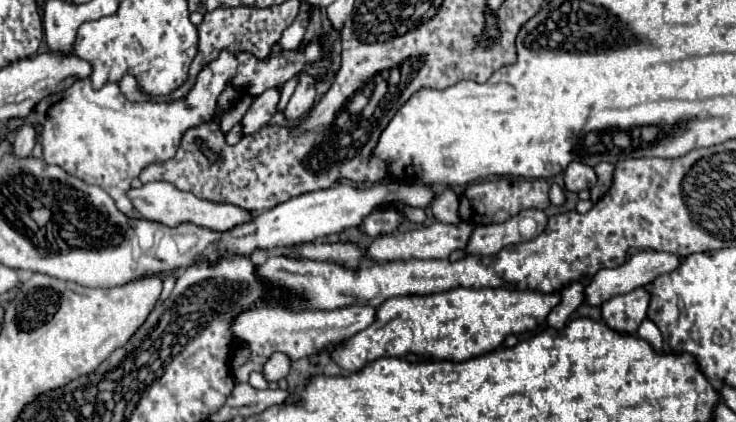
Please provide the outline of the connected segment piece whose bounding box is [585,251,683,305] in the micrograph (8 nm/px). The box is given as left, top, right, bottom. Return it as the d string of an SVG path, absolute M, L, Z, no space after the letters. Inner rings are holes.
M639 251L625 265L615 269L601 269L593 281L585 287L587 301L591 305L603 305L615 295L629 293L637 287L645 287L655 277L675 271L683 257L661 251Z

